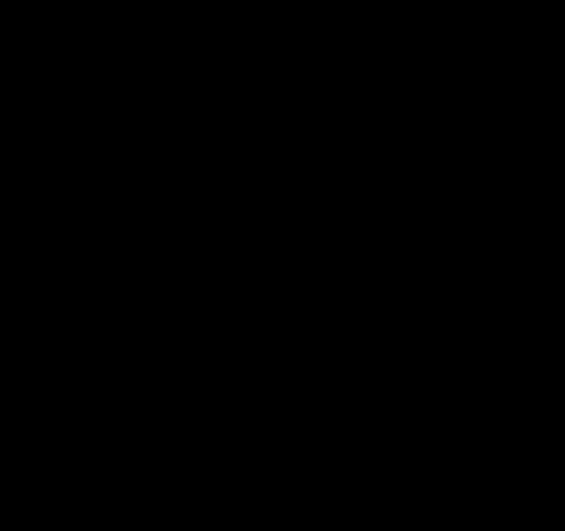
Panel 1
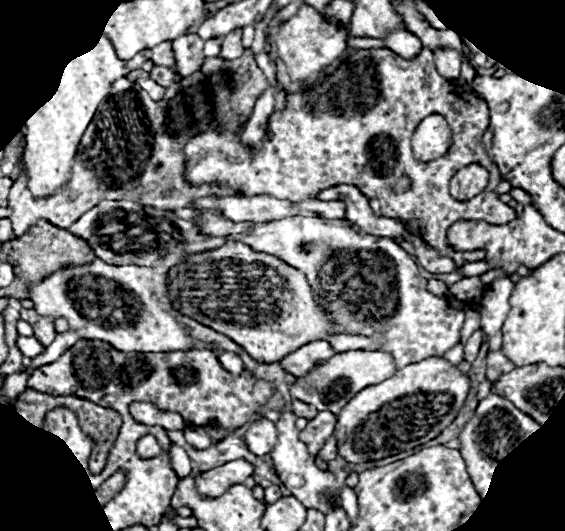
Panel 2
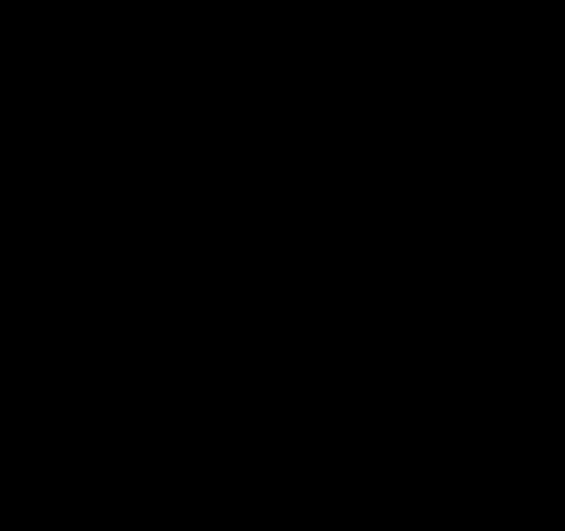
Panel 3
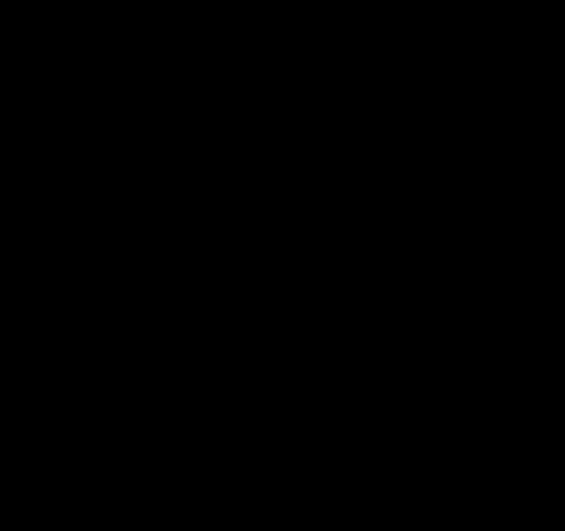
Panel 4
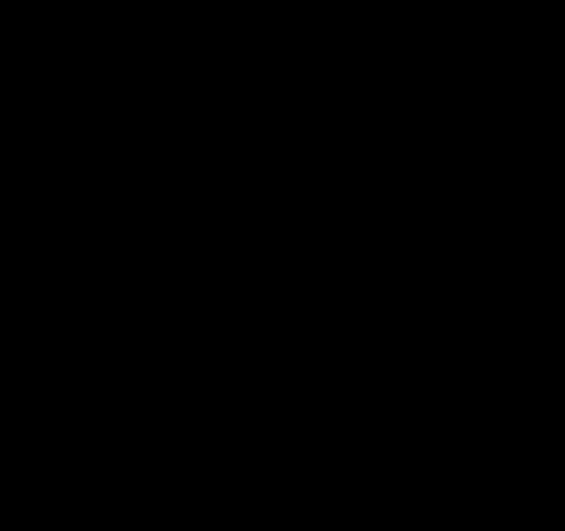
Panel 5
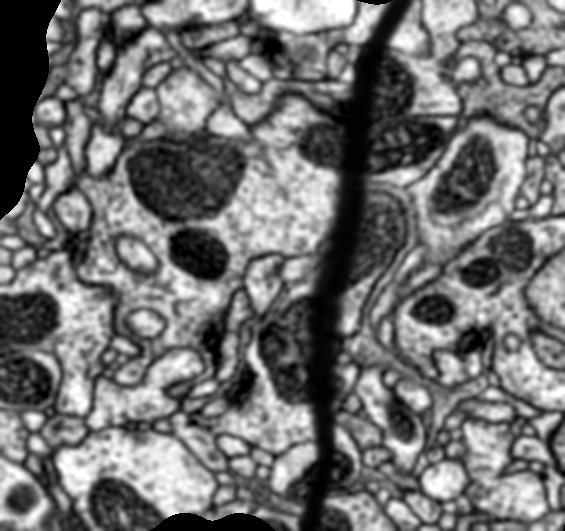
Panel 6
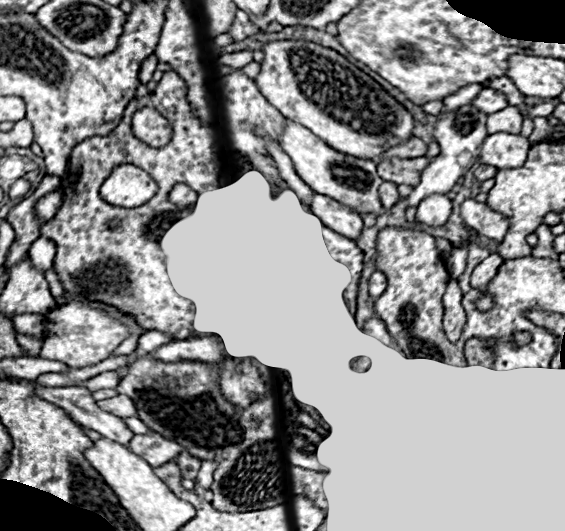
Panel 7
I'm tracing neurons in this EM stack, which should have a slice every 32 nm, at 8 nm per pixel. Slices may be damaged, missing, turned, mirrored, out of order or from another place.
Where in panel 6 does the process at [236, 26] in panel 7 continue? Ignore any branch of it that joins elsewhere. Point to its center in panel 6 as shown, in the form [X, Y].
[224, 494]

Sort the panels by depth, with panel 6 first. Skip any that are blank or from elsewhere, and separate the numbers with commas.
6, 2, 7

